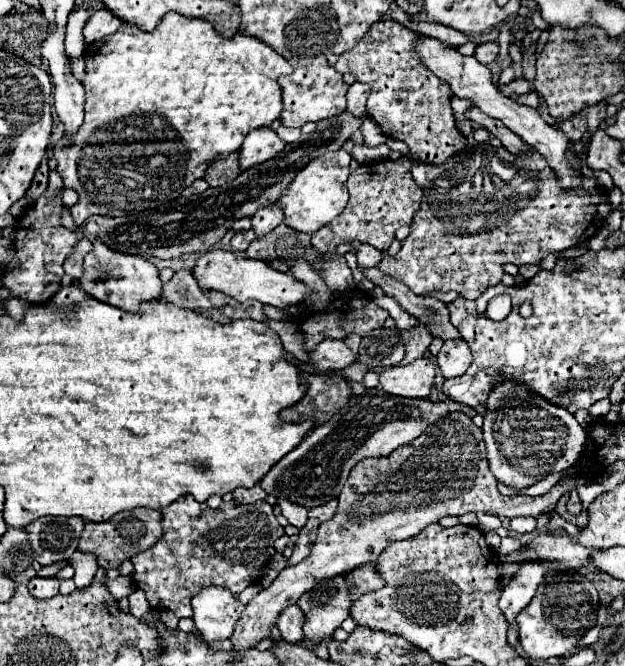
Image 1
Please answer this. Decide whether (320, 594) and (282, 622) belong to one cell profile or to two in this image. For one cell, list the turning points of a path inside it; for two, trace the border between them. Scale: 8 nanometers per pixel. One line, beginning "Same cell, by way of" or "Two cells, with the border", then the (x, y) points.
Two cells, with the border (297, 604), (299, 606), (299, 609), (303, 610), (305, 616), (305, 624), (302, 628), (304, 635), (302, 643)

